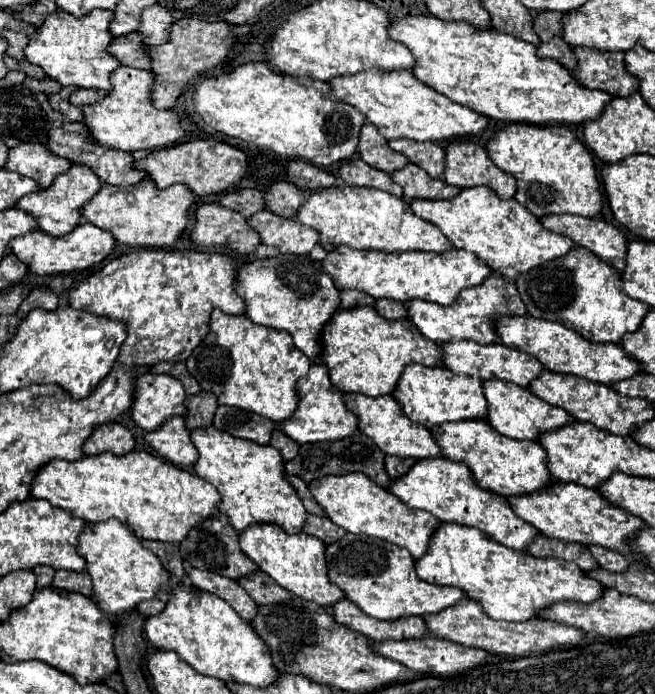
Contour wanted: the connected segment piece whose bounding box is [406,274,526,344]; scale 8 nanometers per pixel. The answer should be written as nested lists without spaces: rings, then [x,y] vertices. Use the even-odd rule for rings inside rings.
[[[492,274],[490,278],[486,278],[480,286],[462,290],[462,294],[458,294],[454,304],[450,306],[438,306],[426,300],[406,302],[406,318],[416,326],[416,330],[424,338],[436,344],[442,344],[448,340],[472,340],[478,344],[492,344],[498,338],[492,320],[496,316],[522,316],[522,314],[526,314],[526,308],[518,298],[514,282],[502,280],[498,274]]]

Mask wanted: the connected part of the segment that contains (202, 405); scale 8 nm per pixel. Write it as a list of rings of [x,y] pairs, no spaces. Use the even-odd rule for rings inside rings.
[[[200,392],[196,396],[188,396],[184,400],[184,406],[186,406],[186,428],[194,430],[212,424],[218,400],[210,392]]]

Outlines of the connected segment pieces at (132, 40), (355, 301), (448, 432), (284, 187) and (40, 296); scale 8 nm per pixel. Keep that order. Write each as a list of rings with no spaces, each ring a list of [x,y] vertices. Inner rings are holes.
[[[124,34],[124,36],[114,38],[114,42],[110,42],[108,50],[110,50],[110,54],[114,54],[114,58],[118,58],[118,62],[122,66],[144,68],[144,70],[150,66],[150,58],[148,58],[138,34]]]
[[[340,290],[340,308],[356,308],[356,306],[372,306],[374,298],[358,292],[358,290]]]
[[[460,420],[446,422],[442,426],[430,428],[434,442],[448,460],[458,460],[466,464],[478,482],[478,486],[496,492],[500,496],[522,496],[540,490],[550,482],[550,472],[546,470],[546,452],[536,440],[514,440],[496,434],[486,420]]]
[[[274,182],[264,192],[266,210],[282,216],[282,218],[294,218],[300,204],[306,200],[306,192],[292,186],[290,182]]]
[[[36,288],[36,290],[32,290],[32,292],[26,296],[26,300],[24,300],[22,306],[18,308],[16,316],[22,320],[22,318],[26,318],[28,312],[34,310],[34,308],[42,308],[42,310],[48,310],[48,312],[50,312],[50,310],[58,308],[58,296],[56,296],[52,290],[48,290],[48,288]]]

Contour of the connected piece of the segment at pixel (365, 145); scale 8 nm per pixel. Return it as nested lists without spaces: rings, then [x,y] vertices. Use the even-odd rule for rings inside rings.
[[[366,122],[360,130],[358,154],[368,166],[376,166],[378,170],[384,170],[388,174],[408,164],[408,158],[400,152],[390,150],[388,142],[378,134],[376,126],[370,122]]]

